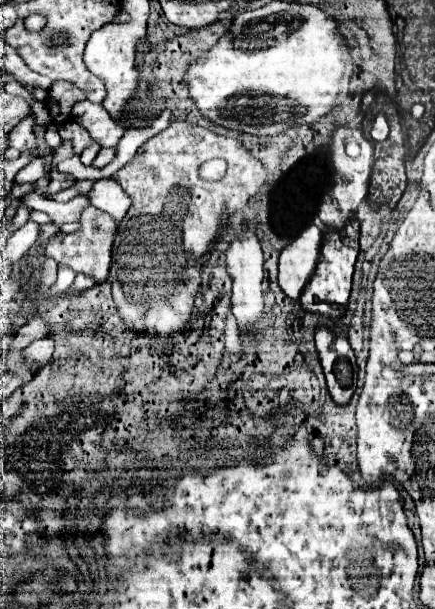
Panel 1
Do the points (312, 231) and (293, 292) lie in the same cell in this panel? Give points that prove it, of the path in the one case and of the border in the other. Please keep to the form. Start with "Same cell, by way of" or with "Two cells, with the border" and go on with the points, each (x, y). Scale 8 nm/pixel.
Same cell, by way of (293, 284)

